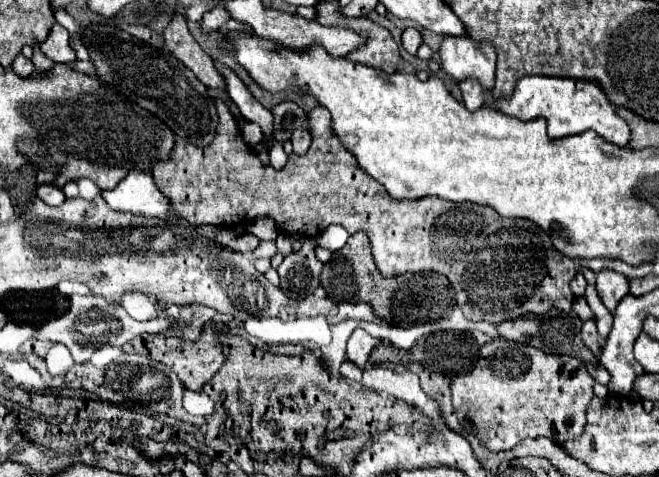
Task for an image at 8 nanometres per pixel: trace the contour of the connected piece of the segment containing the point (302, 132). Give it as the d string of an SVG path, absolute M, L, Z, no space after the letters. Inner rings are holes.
M296 127L296 131L292 133L292 139L290 141L294 145L294 153L296 155L304 155L310 149L312 137L310 137L310 133L308 133L306 127Z

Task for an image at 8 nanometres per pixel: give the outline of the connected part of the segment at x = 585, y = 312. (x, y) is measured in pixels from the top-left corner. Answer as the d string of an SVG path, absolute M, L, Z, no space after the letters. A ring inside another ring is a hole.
M576 297L572 309L576 311L576 315L578 315L582 321L586 321L586 319L594 319L594 313L590 311L590 307L588 307L588 303L586 303L584 297Z

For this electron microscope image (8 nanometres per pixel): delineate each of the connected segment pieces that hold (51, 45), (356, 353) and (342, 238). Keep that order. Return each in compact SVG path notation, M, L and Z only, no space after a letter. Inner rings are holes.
M52 29L44 41L44 55L56 63L72 63L76 59L74 49L70 47L70 33L62 29Z
M356 329L350 339L348 339L348 351L346 357L356 363L358 367L366 367L366 361L370 357L370 351L374 349L374 345L378 343L378 339L374 339L372 335L368 335L364 329Z
M330 225L326 231L318 235L318 245L336 253L346 243L346 239L348 239L348 233L342 225Z

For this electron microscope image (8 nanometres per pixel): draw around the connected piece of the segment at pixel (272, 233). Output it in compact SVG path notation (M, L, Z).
M261 217L247 226L247 232L256 235L258 239L276 239L278 236L278 229L276 224L270 221L269 217Z

